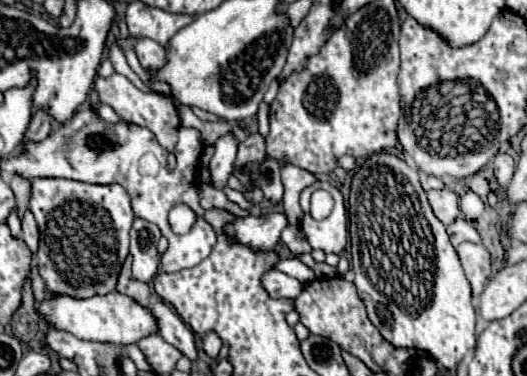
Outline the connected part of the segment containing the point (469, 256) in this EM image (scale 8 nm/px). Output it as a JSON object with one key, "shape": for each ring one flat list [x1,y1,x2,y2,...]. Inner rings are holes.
{"shape":[[463,242,457,248,461,266,465,270,465,276,473,288,473,296,477,298,479,292,483,292,489,276,491,276,491,260,489,260,489,252,483,244,471,244,471,242]]}

